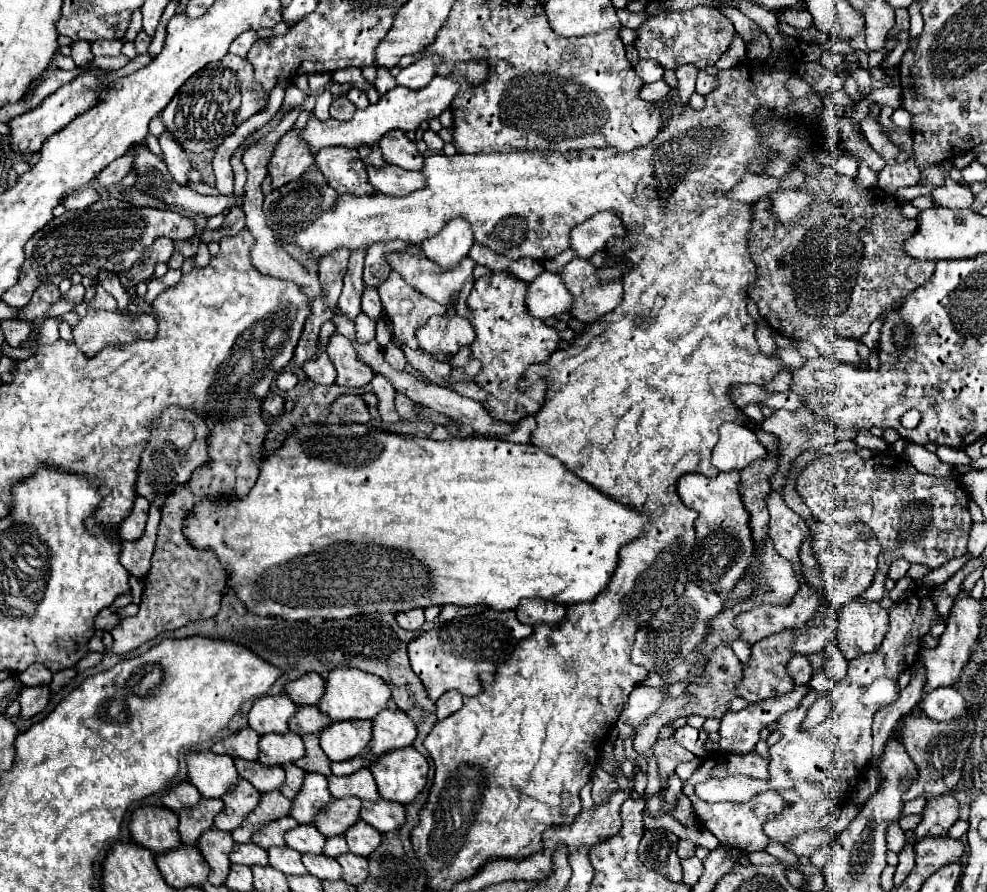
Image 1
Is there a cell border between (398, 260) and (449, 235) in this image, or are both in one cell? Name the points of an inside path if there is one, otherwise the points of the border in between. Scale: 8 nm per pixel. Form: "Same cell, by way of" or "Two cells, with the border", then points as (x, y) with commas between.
Two cells, with the border (422, 254), (445, 269), (454, 268), (464, 258), (468, 257)

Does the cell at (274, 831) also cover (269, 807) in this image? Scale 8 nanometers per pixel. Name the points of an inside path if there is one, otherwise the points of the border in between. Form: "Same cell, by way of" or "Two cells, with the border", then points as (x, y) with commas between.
Two cells, with the border (251, 841), (252, 834), (259, 830), (260, 826), (290, 815)

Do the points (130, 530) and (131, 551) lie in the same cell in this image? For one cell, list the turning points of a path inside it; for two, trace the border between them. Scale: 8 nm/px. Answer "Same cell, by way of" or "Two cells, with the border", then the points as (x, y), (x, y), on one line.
Two cells, with the border (121, 541), (135, 542), (142, 538), (146, 529), (146, 524), (149, 516), (149, 509), (151, 505)

